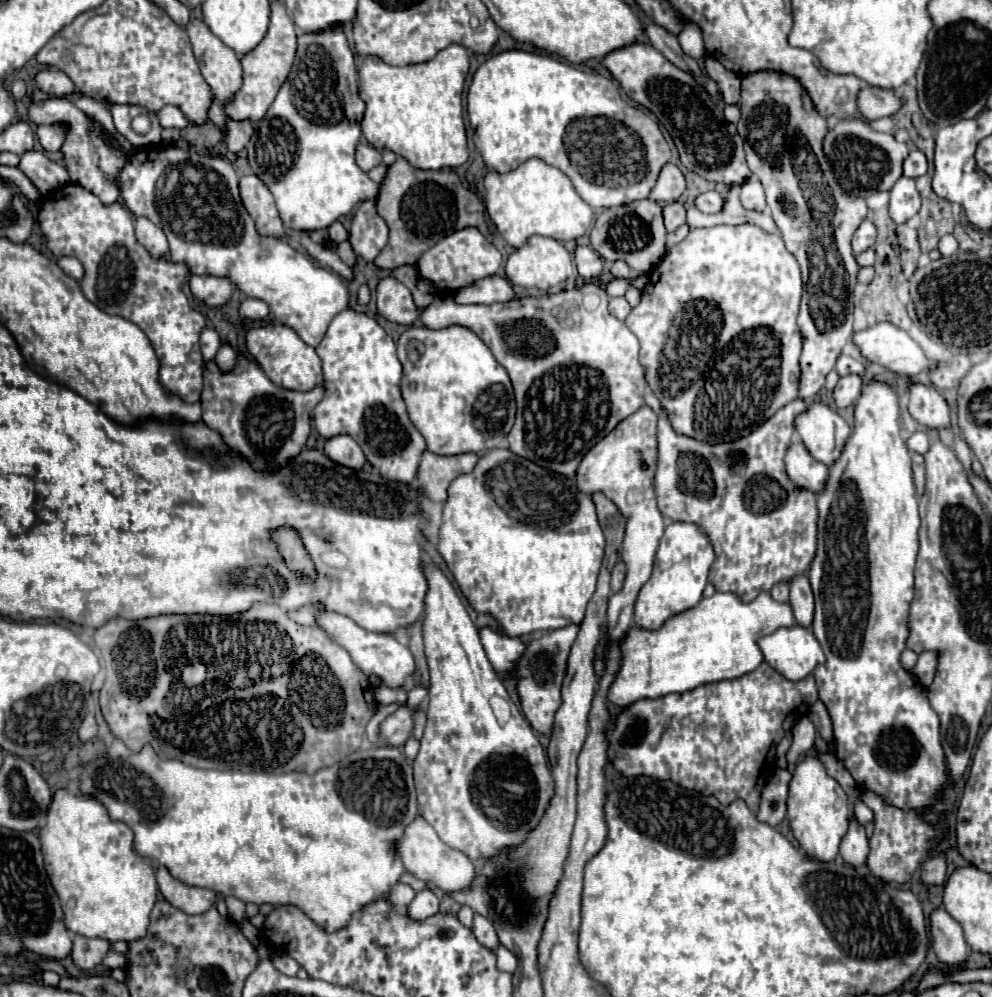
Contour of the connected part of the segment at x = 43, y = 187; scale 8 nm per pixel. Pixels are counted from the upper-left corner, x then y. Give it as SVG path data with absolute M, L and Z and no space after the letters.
M26 152L20 158L18 168L30 178L30 182L36 186L36 190L46 196L58 188L62 188L66 182L70 182L68 178L68 170L52 160L48 160L42 152Z

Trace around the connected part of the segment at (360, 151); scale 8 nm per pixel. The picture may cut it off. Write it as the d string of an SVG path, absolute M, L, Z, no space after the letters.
M362 142L362 144L358 144L358 148L356 148L356 162L358 162L358 166L360 166L364 172L368 172L370 168L374 168L374 166L378 166L378 164L382 162L382 154L380 154L380 150L376 150L374 146Z

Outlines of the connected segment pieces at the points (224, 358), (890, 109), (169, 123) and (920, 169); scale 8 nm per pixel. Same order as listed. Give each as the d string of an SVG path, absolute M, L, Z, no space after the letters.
M222 344L214 360L216 360L216 364L220 364L220 368L224 368L228 372L228 368L232 368L232 364L236 364L236 352L230 344Z
M880 88L860 90L860 114L866 120L894 116L900 108L902 108L902 98L898 98L894 90L880 90Z
M164 106L162 110L157 113L159 123L162 128L185 128L188 124L184 114L176 108L176 106Z
M912 150L910 156L904 160L904 176L910 176L910 178L918 178L918 176L924 176L928 170L928 160L924 156L922 150Z

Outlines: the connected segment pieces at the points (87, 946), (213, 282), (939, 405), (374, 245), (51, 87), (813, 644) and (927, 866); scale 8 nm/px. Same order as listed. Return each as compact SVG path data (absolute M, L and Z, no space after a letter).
M74 936L74 948L72 948L72 960L82 970L96 968L104 956L112 950L108 940L102 938L86 938L86 936Z
M192 276L190 290L196 298L204 300L208 306L224 306L232 296L230 280L216 276Z
M924 384L910 386L908 412L912 414L914 420L918 420L926 428L952 430L950 406L934 386L924 386Z
M366 200L352 218L348 242L354 252L372 262L388 242L388 224L376 212L376 200Z
M44 68L36 74L34 82L36 82L36 88L48 96L60 96L62 98L62 96L70 96L74 92L72 80L60 70Z
M798 624L792 628L778 628L776 632L760 638L758 648L776 672L794 682L812 674L816 664L824 662L822 648L814 634Z
M936 854L922 864L922 882L928 886L942 886L946 880L946 858Z

